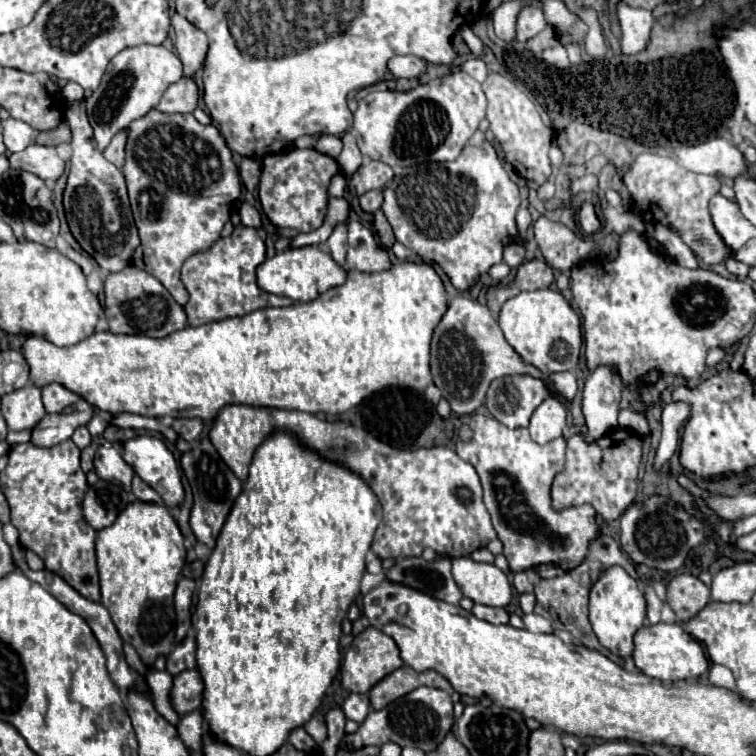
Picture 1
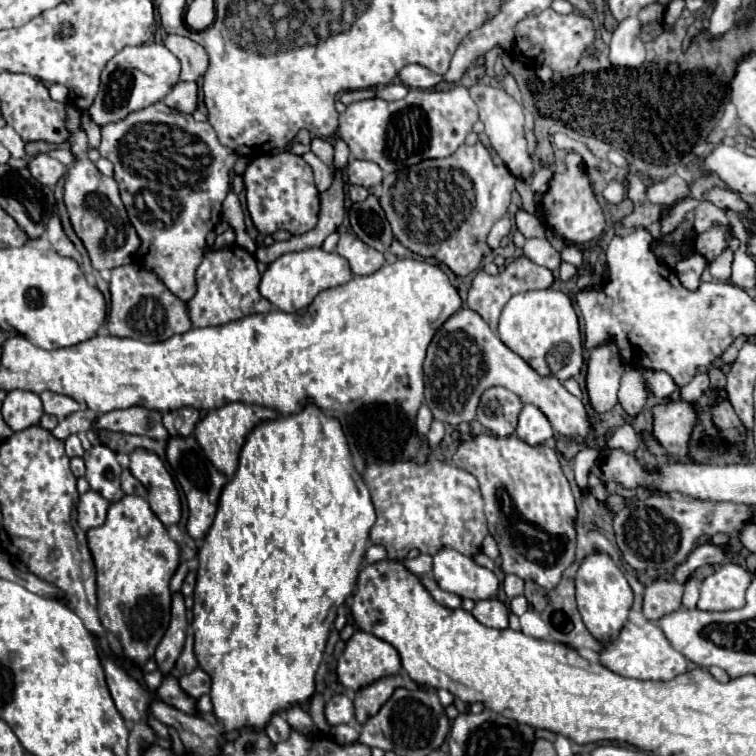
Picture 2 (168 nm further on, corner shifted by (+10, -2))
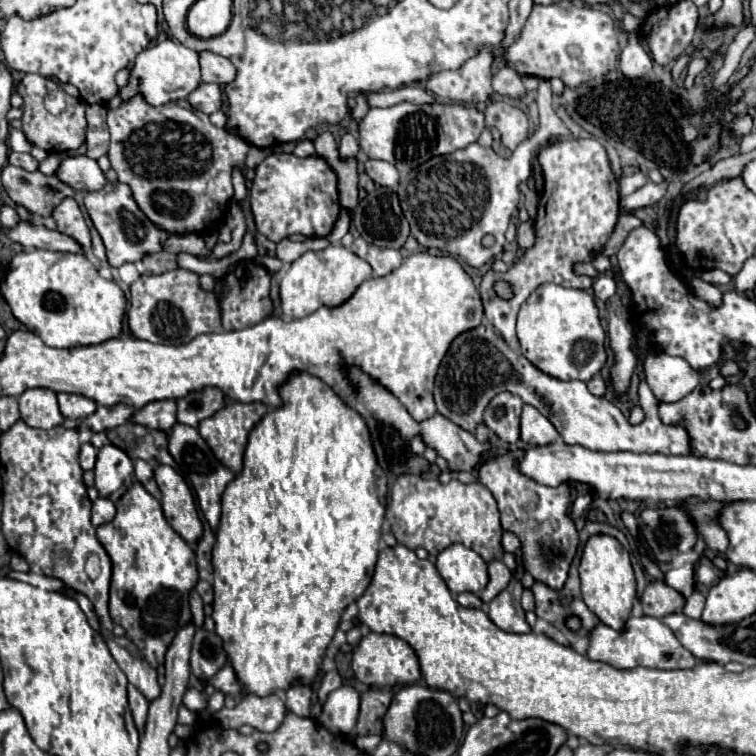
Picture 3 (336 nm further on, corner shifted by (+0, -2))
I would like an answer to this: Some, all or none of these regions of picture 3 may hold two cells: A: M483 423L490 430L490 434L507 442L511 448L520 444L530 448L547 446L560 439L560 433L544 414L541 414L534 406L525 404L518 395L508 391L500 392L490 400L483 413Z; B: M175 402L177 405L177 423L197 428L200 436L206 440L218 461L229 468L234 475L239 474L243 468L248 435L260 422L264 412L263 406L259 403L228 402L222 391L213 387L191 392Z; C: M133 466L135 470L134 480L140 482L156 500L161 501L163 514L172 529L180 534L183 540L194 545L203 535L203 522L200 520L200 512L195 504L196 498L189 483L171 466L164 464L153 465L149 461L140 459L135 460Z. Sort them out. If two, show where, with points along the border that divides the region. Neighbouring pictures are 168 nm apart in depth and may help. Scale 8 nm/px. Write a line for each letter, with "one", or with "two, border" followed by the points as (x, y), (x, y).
A: two, border (525, 404), (521, 409), (520, 415), (520, 443)
B: two, border (226, 401), (221, 408), (206, 417), (197, 428)
C: two, border (155, 465), (153, 479), (161, 494), (161, 500)

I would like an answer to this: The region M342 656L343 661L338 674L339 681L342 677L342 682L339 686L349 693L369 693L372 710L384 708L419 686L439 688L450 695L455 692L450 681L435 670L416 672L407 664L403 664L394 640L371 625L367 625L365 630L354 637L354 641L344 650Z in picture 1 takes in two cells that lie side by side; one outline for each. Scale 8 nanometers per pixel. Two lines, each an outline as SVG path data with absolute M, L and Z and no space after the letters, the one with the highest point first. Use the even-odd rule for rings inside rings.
M367 625L365 630L354 637L354 641L344 650L342 656L343 661L338 674L339 681L342 677L342 682L339 686L349 693L369 693L382 678L403 666L399 648L396 647L394 640L371 625Z
M407 664L394 670L391 674L382 678L378 684L374 685L369 691L370 705L372 710L379 710L391 704L397 698L405 696L419 686L429 686L439 688L448 694L454 693L454 688L448 679L435 672L435 670L425 670L416 672Z

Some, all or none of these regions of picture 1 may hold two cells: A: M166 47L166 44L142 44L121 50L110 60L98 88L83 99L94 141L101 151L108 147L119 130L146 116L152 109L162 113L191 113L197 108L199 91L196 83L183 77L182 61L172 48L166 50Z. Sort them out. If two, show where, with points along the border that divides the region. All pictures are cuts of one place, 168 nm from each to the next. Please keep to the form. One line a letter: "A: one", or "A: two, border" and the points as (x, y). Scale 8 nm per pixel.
A: two, border (182, 77), (174, 81), (163, 92), (155, 106), (156, 108)

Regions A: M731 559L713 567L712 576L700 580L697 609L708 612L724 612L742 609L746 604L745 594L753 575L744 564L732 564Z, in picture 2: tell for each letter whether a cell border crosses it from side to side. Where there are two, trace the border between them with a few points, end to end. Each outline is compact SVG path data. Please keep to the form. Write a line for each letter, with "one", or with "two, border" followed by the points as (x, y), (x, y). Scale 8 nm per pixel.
A: one

